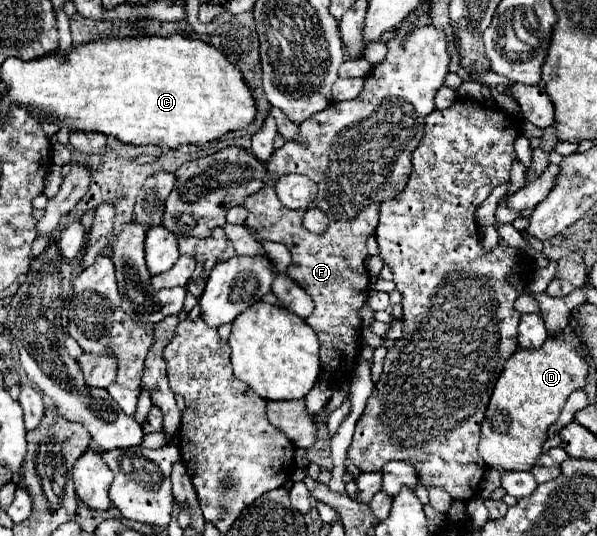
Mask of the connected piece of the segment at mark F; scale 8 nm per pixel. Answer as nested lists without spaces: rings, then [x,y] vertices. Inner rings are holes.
[[[424,26],[410,30],[404,38],[388,38],[386,42],[388,54],[386,58],[374,66],[374,72],[366,78],[364,90],[354,100],[344,102],[332,102],[326,110],[314,114],[314,118],[306,120],[300,126],[300,134],[306,144],[286,142],[282,148],[274,150],[270,164],[266,164],[266,170],[270,172],[270,180],[250,198],[244,200],[244,208],[248,210],[246,226],[250,226],[254,232],[262,236],[262,240],[272,240],[284,244],[292,254],[292,264],[286,270],[286,276],[298,280],[298,284],[304,286],[304,290],[312,296],[316,308],[306,318],[306,324],[314,328],[318,340],[320,340],[320,362],[328,374],[334,378],[350,376],[356,360],[362,350],[362,320],[358,318],[360,306],[368,298],[368,284],[370,276],[366,272],[366,238],[374,234],[378,226],[378,212],[380,204],[384,200],[392,200],[398,196],[398,192],[404,190],[410,170],[412,170],[412,152],[422,140],[422,128],[424,118],[434,110],[434,96],[440,90],[446,74],[450,56],[446,50],[446,34],[436,26]],[[286,174],[304,174],[312,182],[318,184],[318,198],[314,200],[314,206],[324,210],[324,214],[330,220],[328,230],[322,236],[310,234],[304,226],[304,208],[290,210],[286,208],[274,190],[274,180],[282,178]]]

